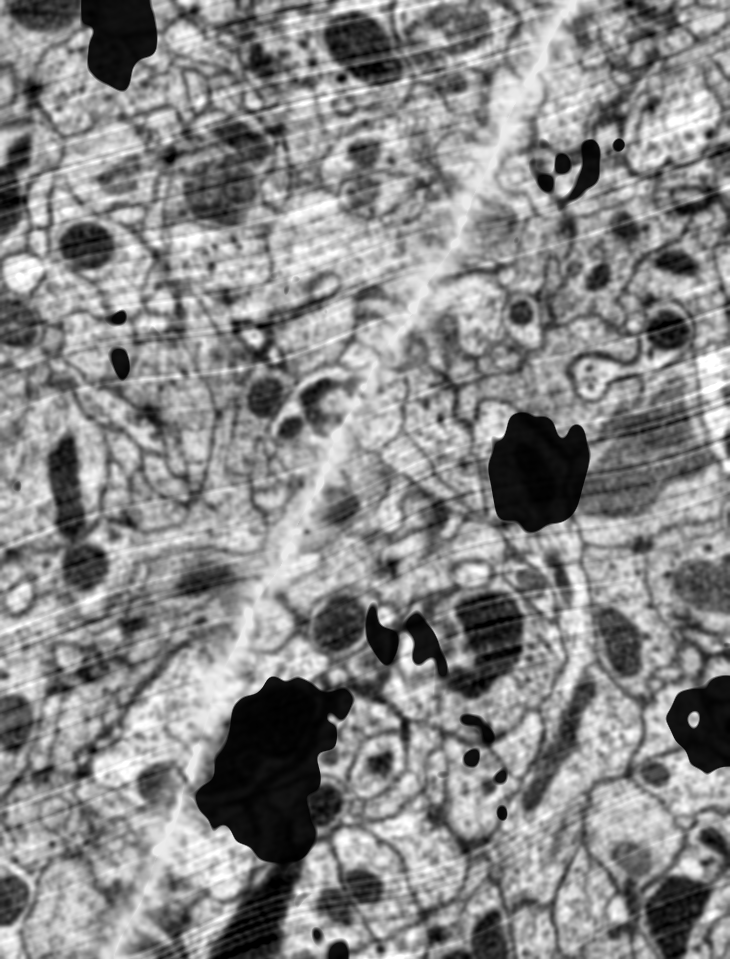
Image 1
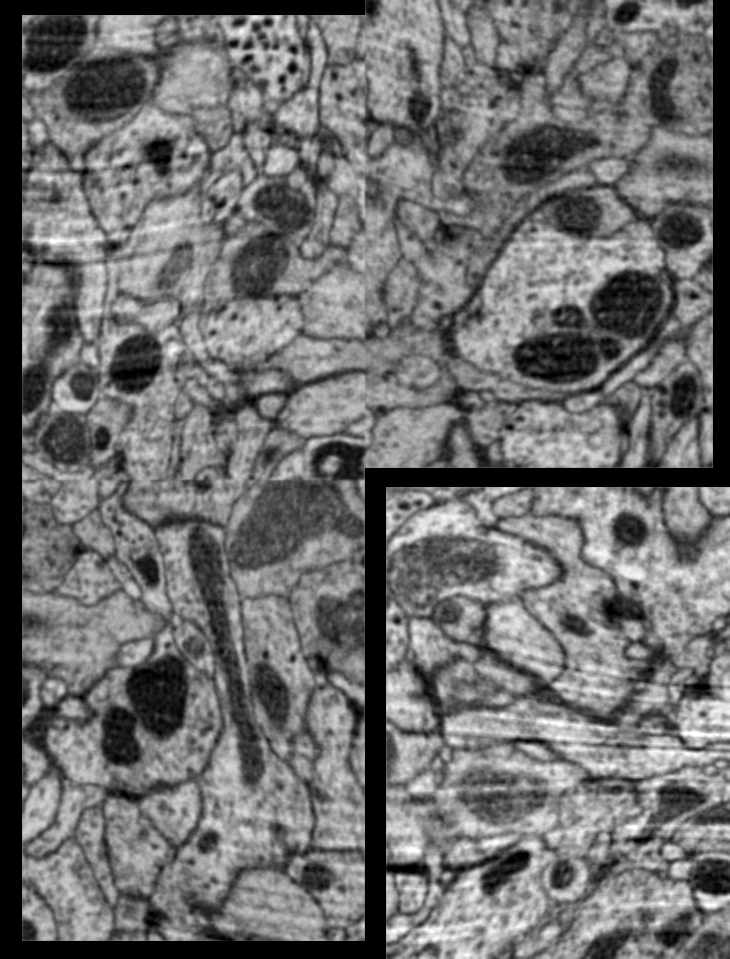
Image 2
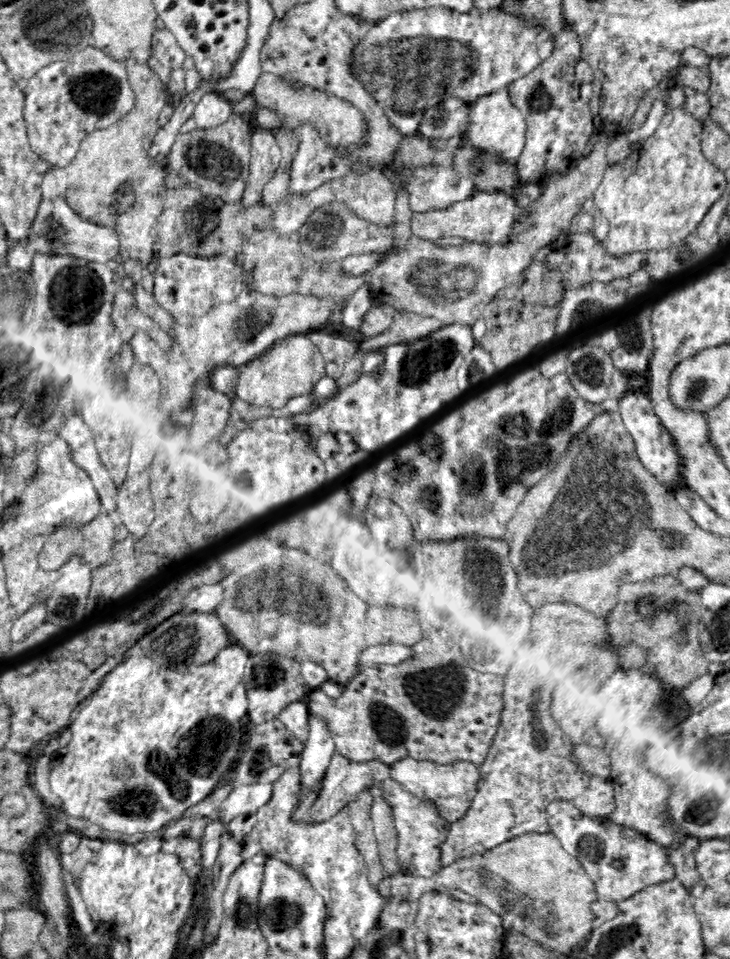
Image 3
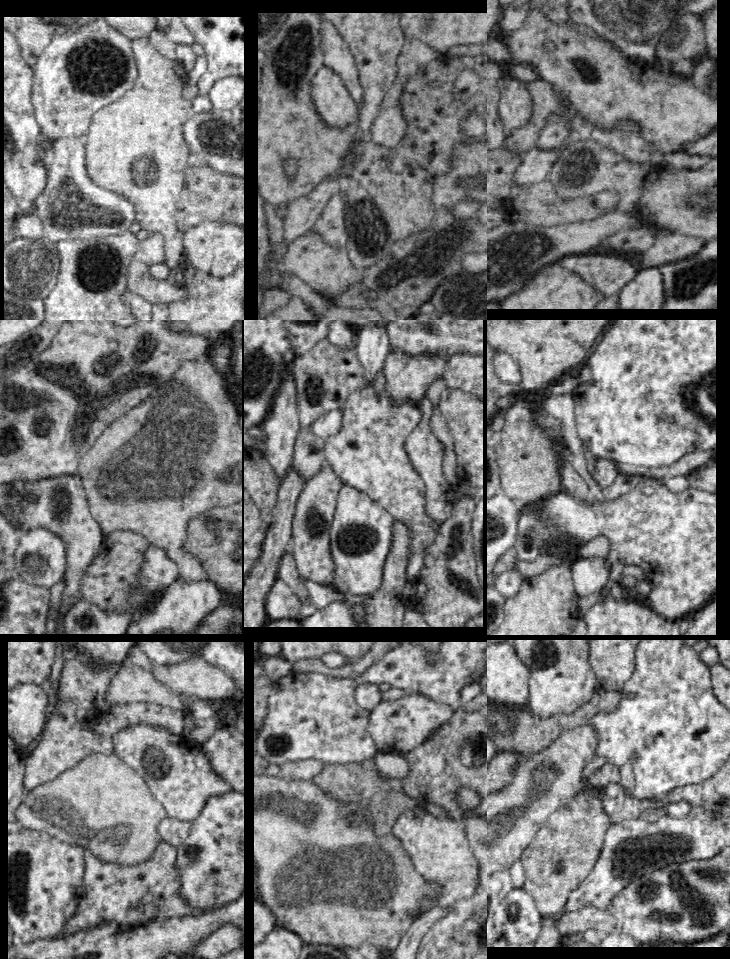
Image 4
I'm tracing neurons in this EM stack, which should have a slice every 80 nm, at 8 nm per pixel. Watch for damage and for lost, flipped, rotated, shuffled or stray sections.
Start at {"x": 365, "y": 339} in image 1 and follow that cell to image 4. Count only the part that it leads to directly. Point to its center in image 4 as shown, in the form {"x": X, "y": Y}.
{"x": 608, "y": 269}

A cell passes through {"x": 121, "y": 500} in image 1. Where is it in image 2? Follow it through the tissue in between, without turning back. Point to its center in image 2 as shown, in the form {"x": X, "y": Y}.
{"x": 453, "y": 70}

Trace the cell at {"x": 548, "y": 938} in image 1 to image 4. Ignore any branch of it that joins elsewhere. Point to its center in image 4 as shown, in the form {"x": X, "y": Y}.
{"x": 42, "y": 880}

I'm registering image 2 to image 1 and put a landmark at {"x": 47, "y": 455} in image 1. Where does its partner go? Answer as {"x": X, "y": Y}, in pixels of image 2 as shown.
{"x": 399, "y": 39}

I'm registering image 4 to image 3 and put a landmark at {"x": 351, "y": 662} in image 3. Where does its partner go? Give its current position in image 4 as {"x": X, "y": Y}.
{"x": 411, "y": 935}

